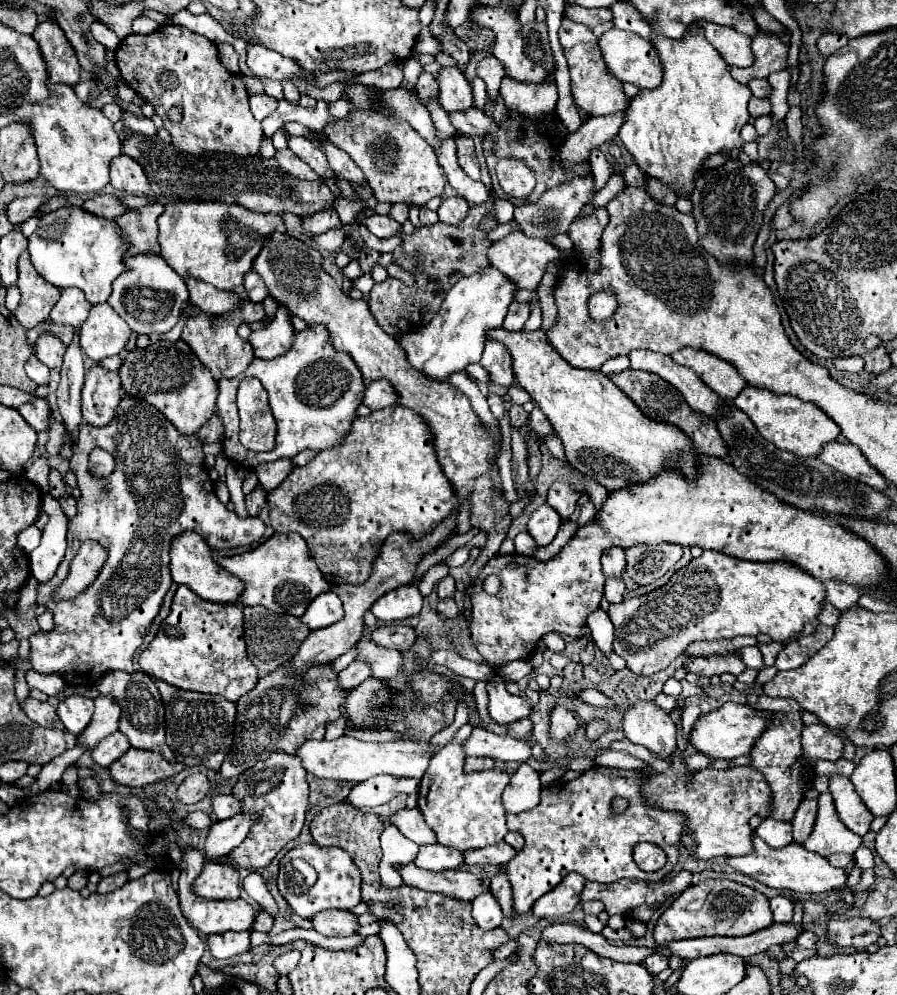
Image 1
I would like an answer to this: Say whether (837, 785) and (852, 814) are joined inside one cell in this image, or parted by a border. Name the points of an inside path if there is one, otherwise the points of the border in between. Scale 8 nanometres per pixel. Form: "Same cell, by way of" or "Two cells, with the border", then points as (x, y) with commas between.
Same cell, by way of (842, 798)

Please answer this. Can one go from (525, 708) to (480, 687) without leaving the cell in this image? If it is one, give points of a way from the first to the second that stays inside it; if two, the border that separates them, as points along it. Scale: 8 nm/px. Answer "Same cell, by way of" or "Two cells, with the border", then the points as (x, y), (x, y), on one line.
Two cells, with the border (487, 683), (487, 690), (489, 696), (488, 712), (490, 713), (491, 719), (494, 720), (495, 723), (507, 725)

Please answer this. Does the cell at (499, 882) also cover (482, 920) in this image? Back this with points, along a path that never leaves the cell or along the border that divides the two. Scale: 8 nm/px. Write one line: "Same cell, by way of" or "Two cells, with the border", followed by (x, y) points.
Two cells, with the border (489, 889), (494, 893), (496, 900), (498, 900), (499, 905), (502, 907), (503, 917)

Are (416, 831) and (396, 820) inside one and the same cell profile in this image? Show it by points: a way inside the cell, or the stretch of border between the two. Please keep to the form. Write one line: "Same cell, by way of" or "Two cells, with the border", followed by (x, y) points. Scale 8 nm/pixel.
Same cell, by way of (408, 820)

